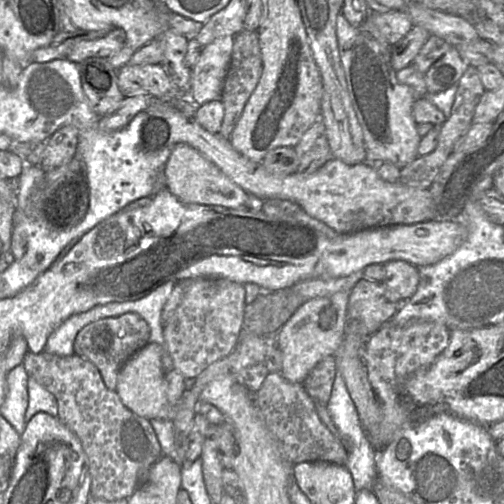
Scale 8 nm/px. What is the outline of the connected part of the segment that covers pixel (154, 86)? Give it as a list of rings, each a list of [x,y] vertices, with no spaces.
[[[126,64],[118,70],[118,85],[125,97],[143,94],[175,101],[182,94],[172,84],[161,64]]]

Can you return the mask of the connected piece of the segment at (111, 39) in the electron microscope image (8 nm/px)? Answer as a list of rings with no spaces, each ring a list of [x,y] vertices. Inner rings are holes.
[[[116,28],[101,38],[79,42],[71,49],[66,59],[79,64],[90,57],[108,58],[120,51],[125,43],[125,31]]]

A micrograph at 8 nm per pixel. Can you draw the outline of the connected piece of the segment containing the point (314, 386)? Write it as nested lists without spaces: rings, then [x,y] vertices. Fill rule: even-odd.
[[[326,357],[308,374],[302,383],[303,387],[315,402],[327,405],[331,397],[336,373],[337,367],[335,357]]]

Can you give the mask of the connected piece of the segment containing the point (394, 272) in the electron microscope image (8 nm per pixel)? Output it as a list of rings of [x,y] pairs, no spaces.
[[[392,260],[384,264],[386,287],[397,294],[401,303],[413,296],[420,281],[418,267],[403,260]]]

